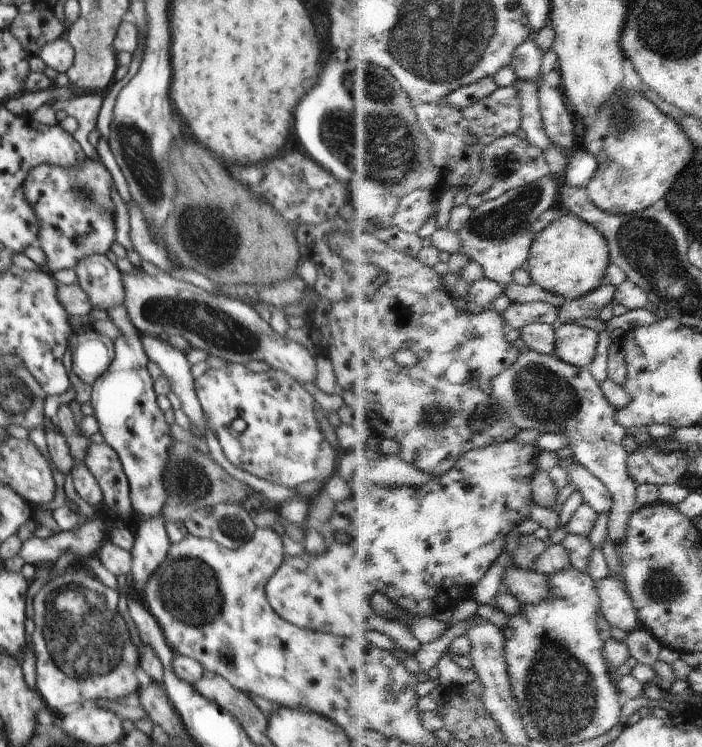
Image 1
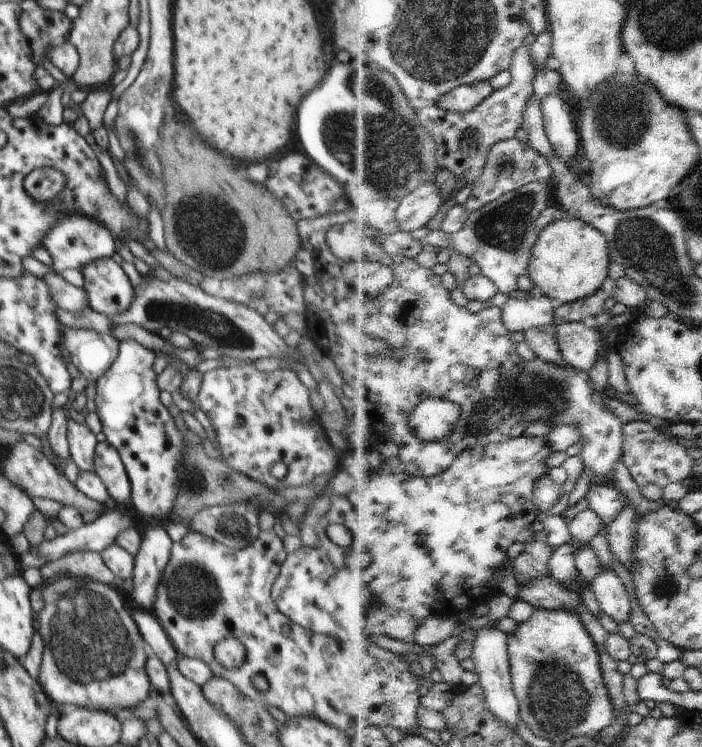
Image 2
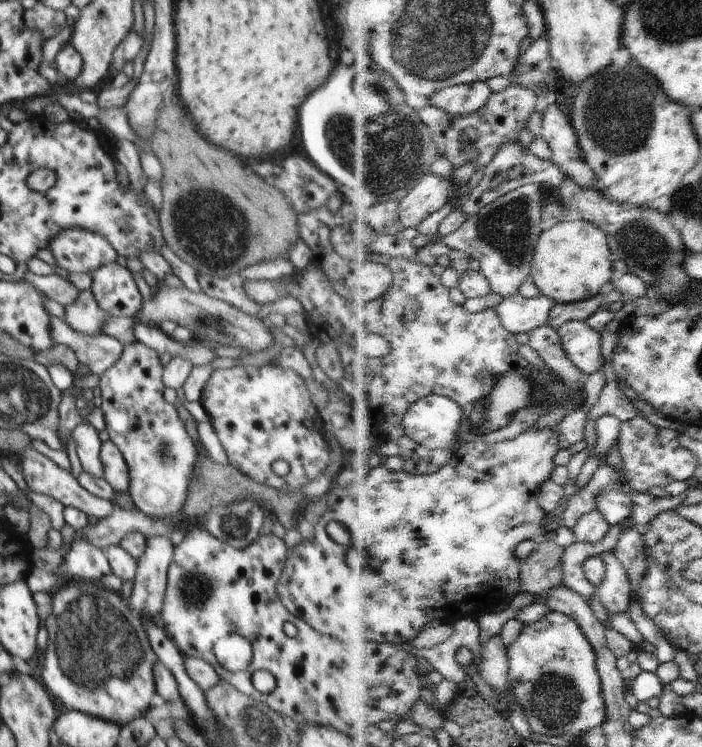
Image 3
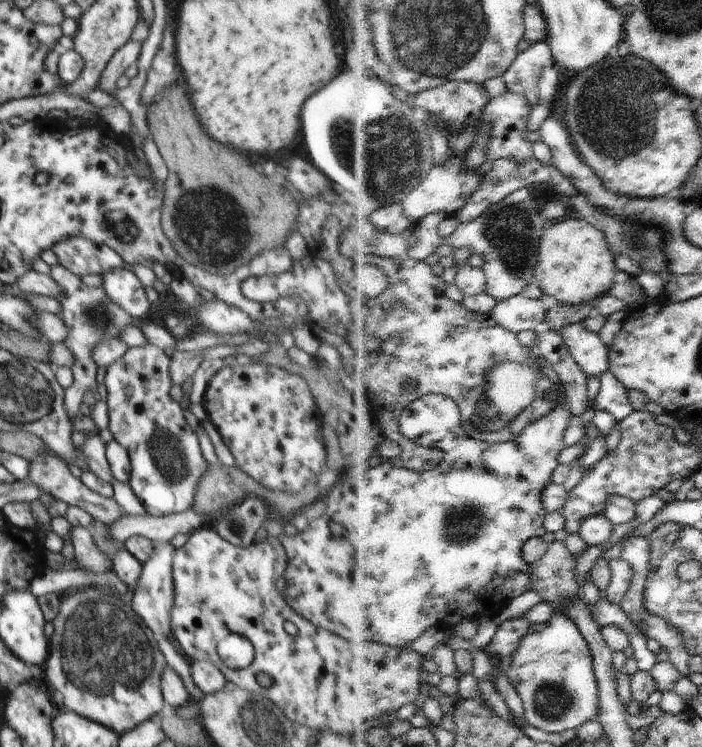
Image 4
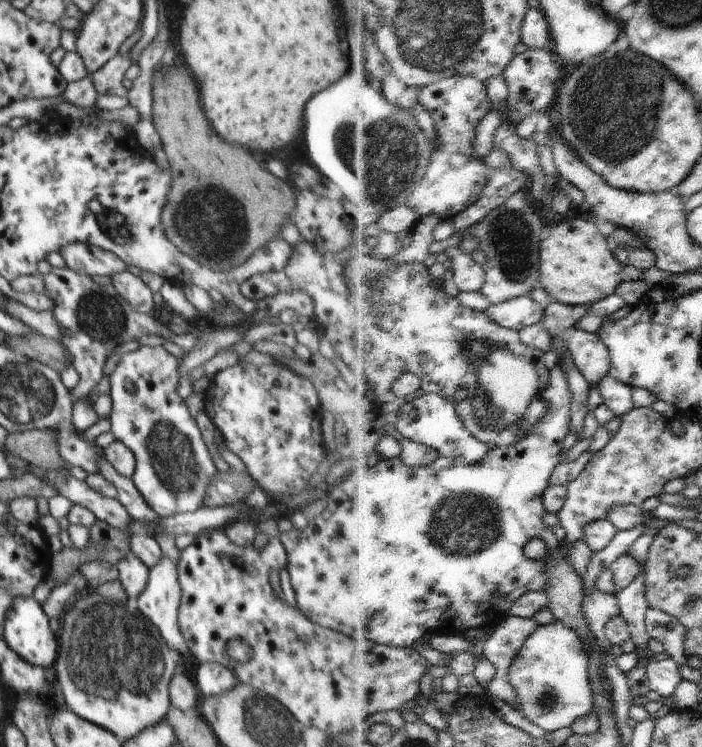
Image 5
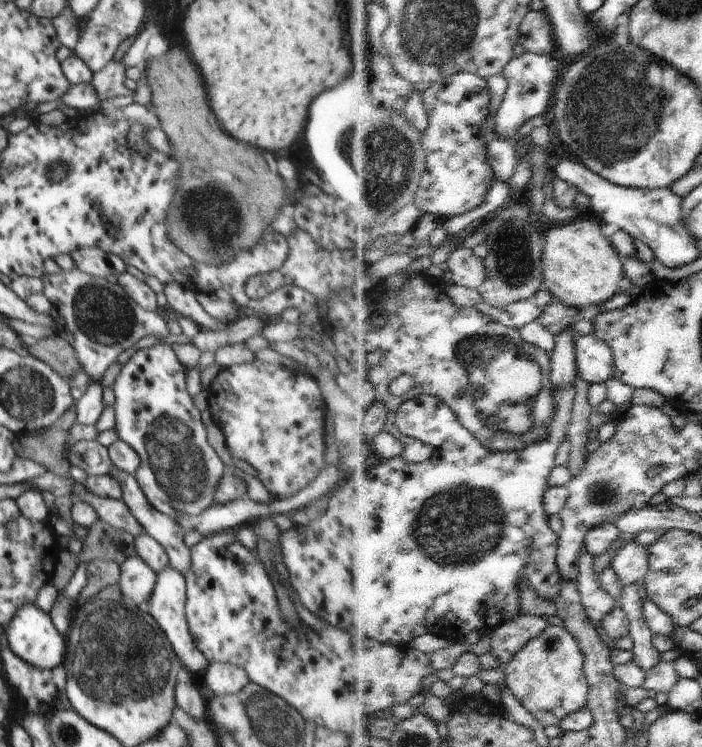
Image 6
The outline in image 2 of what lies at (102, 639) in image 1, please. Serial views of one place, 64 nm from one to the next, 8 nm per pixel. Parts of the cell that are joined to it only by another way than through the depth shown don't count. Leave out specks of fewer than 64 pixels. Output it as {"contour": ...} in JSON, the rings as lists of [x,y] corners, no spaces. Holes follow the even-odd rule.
{"contour":[[[66,576],[50,582],[40,591],[46,607],[38,614],[38,634],[42,634],[44,652],[37,679],[44,694],[63,709],[74,706],[103,710],[123,719],[128,711],[148,698],[152,688],[144,672],[149,654],[142,650],[146,644],[130,615],[132,610],[126,608],[123,590]],[[112,670],[120,670],[122,674],[114,676]]]}

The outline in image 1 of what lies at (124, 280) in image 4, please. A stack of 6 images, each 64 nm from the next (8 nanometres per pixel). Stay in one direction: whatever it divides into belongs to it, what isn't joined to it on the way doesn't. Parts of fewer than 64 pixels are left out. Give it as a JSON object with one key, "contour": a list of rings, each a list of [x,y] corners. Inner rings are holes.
{"contour":[[[106,255],[82,258],[73,269],[93,308],[108,312],[114,306],[124,306],[122,272]]]}

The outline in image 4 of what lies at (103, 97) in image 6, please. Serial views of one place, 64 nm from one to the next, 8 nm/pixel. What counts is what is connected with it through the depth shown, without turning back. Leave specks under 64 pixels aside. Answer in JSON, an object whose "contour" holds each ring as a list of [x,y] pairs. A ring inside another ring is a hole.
{"contour":[[[131,40],[122,46],[106,66],[98,86],[100,90],[112,94],[115,90],[115,84],[118,78],[124,74],[124,71],[138,60],[141,54],[142,42],[132,42]]]}

